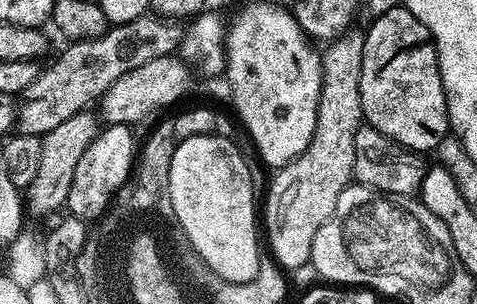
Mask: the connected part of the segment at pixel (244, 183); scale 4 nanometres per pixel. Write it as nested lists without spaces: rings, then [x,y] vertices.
[[[222,133],[181,140],[172,157],[169,184],[172,209],[187,241],[194,247],[194,255],[228,282],[252,281],[260,262],[260,223],[254,220],[256,188],[248,173],[244,151]]]

